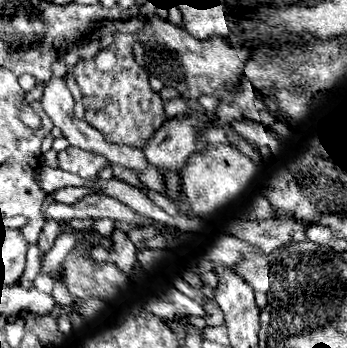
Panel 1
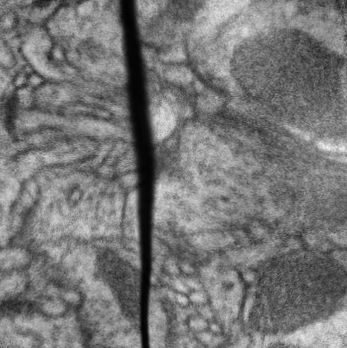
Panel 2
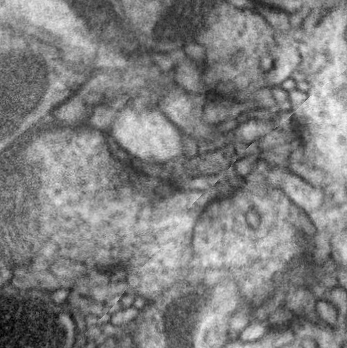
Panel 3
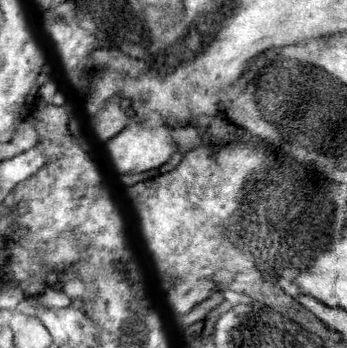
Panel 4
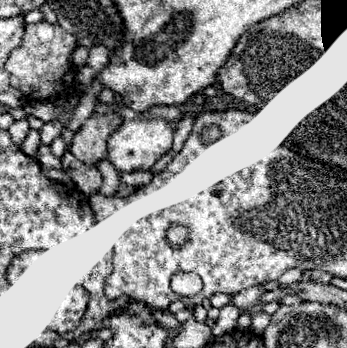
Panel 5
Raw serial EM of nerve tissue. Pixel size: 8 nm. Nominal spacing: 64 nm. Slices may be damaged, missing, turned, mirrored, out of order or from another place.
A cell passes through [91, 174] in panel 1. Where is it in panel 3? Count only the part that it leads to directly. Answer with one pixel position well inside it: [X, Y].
[231, 54]

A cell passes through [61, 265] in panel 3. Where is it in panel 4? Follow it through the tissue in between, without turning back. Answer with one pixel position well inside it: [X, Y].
[224, 278]

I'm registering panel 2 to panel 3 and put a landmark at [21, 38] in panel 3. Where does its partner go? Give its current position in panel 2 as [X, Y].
[260, 16]

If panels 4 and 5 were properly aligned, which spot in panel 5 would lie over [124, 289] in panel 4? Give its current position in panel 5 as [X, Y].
[124, 321]

